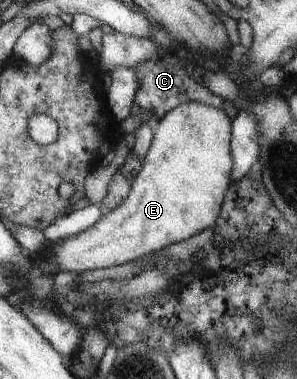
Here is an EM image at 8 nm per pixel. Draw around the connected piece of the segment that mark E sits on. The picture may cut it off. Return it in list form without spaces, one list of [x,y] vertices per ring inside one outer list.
[[[188,102],[167,111],[157,125],[153,126],[152,143],[142,160],[142,169],[136,174],[127,198],[117,208],[103,215],[93,226],[75,236],[58,240],[50,252],[48,261],[69,273],[119,266],[191,238],[208,227],[213,228],[222,202],[225,201],[225,192],[231,185],[231,121],[218,108],[218,102],[211,106]]]

